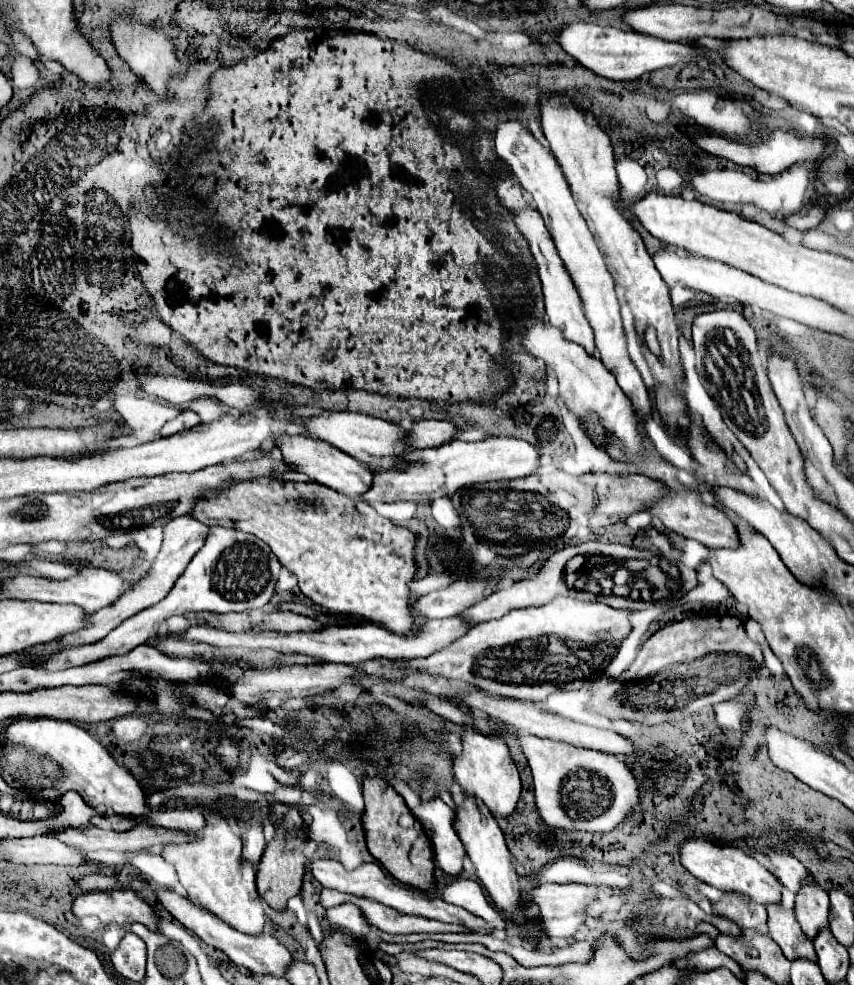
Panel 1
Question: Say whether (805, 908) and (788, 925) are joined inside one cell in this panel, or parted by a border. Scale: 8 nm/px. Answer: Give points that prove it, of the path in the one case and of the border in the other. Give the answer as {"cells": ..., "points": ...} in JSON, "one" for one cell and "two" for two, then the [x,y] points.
{"cells":"two","points":[[793,908],[796,920],[800,923],[801,931],[804,931],[804,934],[813,941]]}

